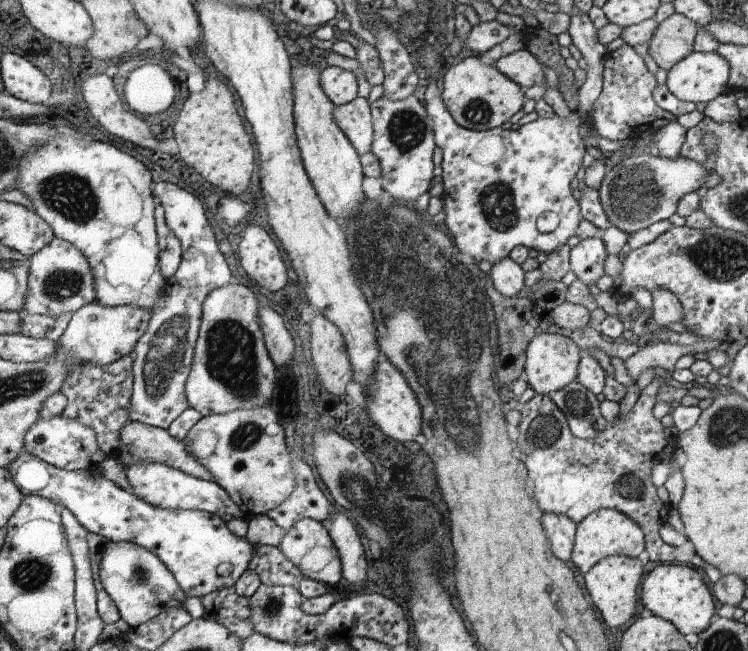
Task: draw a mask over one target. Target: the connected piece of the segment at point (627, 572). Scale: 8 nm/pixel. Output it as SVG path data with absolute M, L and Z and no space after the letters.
M614 555L598 561L585 575L582 575L588 594L591 594L592 602L595 602L601 610L604 622L608 623L611 631L620 628L634 616L642 574L644 574L644 568L638 557Z

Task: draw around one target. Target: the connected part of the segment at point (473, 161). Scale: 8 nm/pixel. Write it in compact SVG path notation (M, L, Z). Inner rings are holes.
M429 84L425 91L426 110L433 122L435 143L442 148L442 184L444 190L445 223L455 238L460 255L466 262L479 264L487 260L497 263L508 257L515 246L534 248L545 254L564 246L584 219L576 198L572 196L572 178L580 170L580 162L586 152L584 138L580 134L582 122L578 112L572 112L568 119L554 116L524 124L517 130L496 127L487 131L470 130L460 126L447 106L437 85Z

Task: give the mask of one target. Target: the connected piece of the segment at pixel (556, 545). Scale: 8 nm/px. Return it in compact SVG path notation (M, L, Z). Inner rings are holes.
M552 513L544 514L544 526L548 526L548 534L552 534L552 550L556 550L564 562L570 561L578 524L568 515Z

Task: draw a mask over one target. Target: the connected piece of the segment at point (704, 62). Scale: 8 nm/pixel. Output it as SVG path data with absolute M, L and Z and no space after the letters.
M693 50L686 58L683 58L670 68L667 72L665 84L668 90L681 101L688 101L694 104L710 102L722 95L722 92L726 92L726 84L729 84L728 72L731 72L731 67L727 58L719 55L716 51L703 53Z

